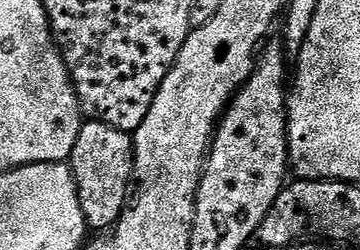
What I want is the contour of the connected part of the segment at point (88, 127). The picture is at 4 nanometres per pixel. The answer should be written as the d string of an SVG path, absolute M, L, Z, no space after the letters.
M86 120L80 130L80 138L76 138L76 146L72 150L69 161L70 169L74 171L74 181L78 187L80 210L84 210L84 218L91 229L113 229L126 209L127 199L132 191L134 175L134 141L131 133L121 132L99 120Z

